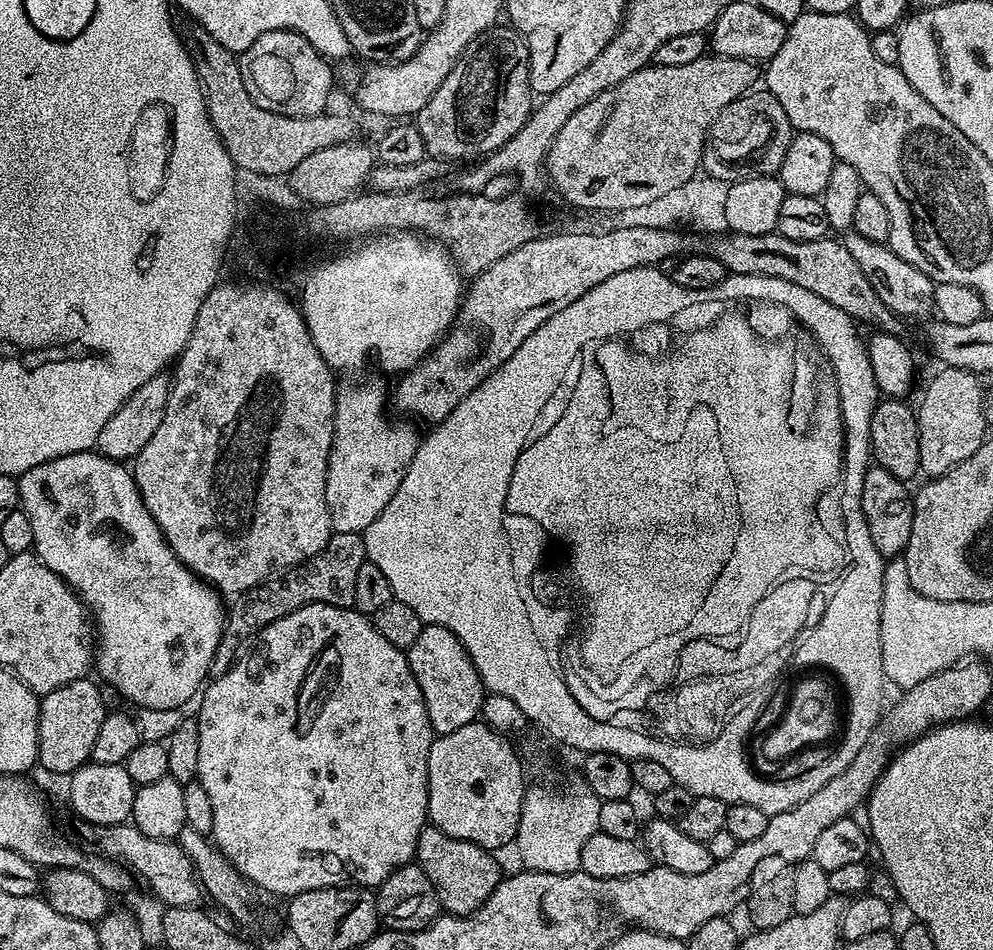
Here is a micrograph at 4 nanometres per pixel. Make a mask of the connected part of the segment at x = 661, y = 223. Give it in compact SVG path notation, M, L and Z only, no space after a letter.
M697 174L688 179L682 186L654 198L643 206L630 207L618 214L618 224L621 228L664 229L671 228L678 222L694 222L711 234L725 233L729 227L726 222L727 183L714 179L707 174Z

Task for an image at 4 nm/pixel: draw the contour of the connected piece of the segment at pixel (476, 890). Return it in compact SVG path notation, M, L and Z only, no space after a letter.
M426 826L418 838L415 863L430 878L430 886L434 886L440 907L445 913L453 916L468 916L478 910L490 898L490 894L500 885L502 871L493 853L480 848L474 842L455 840L450 834L442 834L442 830Z

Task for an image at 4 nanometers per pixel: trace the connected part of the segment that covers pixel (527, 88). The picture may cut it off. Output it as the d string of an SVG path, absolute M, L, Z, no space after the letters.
M500 27L487 28L466 46L466 50L462 50L450 74L446 74L446 82L434 90L434 98L430 98L430 102L426 102L426 106L416 113L414 123L422 134L424 151L429 157L441 162L466 160L470 156L483 158L514 138L514 134L518 134L528 121L534 107L532 83L528 81L528 47L515 28Z

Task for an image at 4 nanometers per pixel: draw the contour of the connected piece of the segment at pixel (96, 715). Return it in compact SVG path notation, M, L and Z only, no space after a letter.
M95 679L75 680L66 686L58 686L40 700L40 721L38 722L39 767L48 772L57 772L67 777L92 759L94 742L98 742L98 730L106 715L101 685Z

